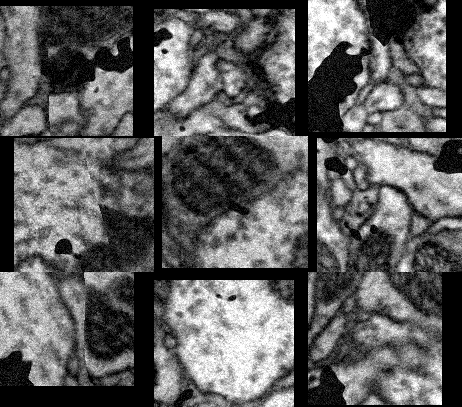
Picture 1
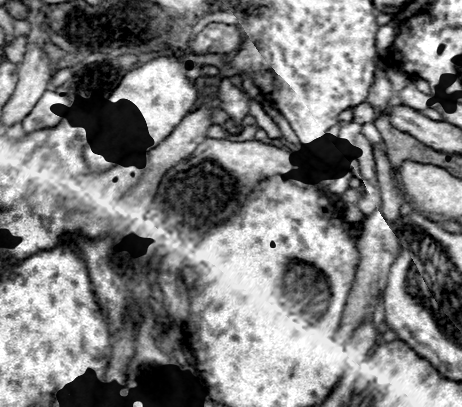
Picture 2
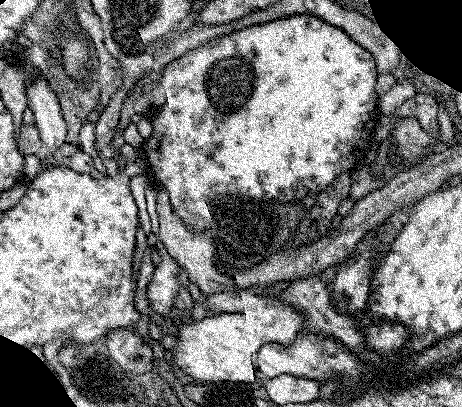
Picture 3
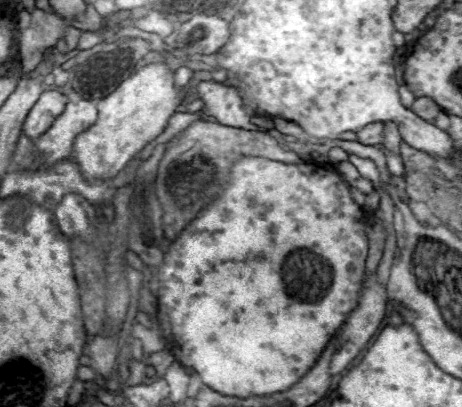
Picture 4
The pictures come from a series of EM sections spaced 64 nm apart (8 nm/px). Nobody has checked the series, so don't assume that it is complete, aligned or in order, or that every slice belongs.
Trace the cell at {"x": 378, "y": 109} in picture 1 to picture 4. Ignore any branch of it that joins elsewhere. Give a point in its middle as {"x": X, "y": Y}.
{"x": 371, "y": 135}

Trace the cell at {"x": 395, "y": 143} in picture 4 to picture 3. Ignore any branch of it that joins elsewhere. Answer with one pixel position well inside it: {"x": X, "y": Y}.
{"x": 64, "y": 152}

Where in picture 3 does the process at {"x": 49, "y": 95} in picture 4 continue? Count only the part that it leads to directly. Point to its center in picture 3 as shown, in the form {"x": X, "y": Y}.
{"x": 286, "y": 388}

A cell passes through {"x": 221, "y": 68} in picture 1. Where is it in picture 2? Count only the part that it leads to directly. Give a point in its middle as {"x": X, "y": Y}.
{"x": 232, "y": 101}

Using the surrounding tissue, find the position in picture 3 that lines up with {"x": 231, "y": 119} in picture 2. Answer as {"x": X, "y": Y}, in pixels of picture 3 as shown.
{"x": 169, "y": 280}

